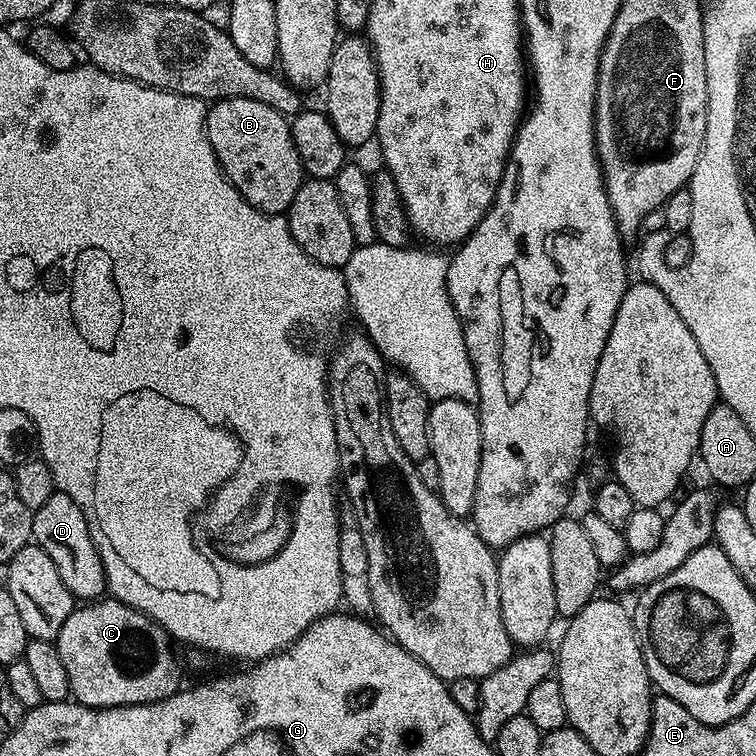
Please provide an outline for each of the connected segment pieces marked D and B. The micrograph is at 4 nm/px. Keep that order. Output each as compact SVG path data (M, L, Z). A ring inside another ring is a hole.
M59 490L40 508L33 511L32 540L50 557L50 562L58 570L58 578L62 578L62 586L70 590L77 601L92 602L103 597L106 592L106 574L102 566L102 558L96 549L96 543L86 522L86 514L66 493Z
M231 96L215 101L207 109L204 129L224 177L236 187L238 194L268 216L287 213L294 194L298 194L306 179L292 141L289 117L274 110L274 106L266 106L266 102Z

